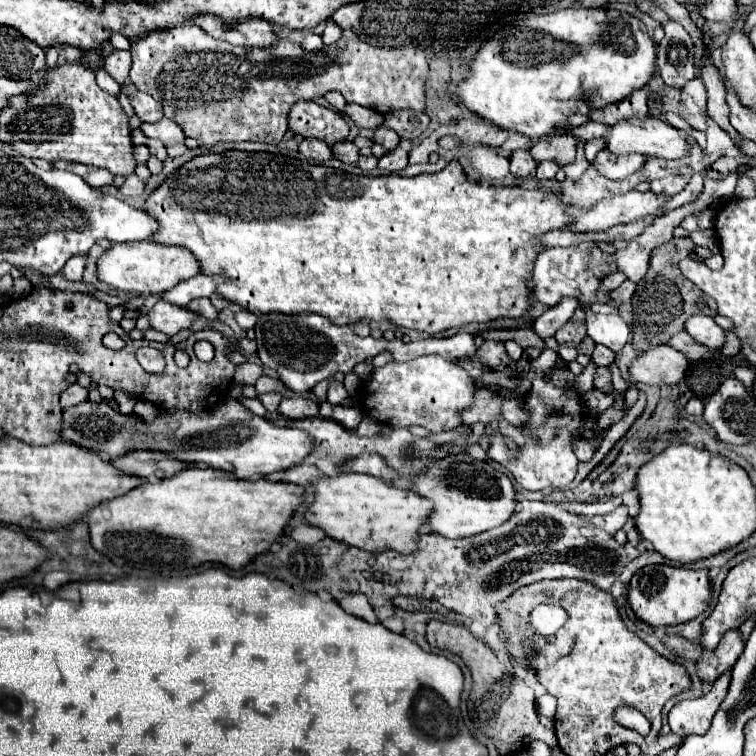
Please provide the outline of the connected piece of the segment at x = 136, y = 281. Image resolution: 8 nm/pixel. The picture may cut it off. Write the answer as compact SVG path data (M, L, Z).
M151 240L129 242L129 244L113 244L97 262L99 280L135 294L161 294L171 290L183 280L189 280L201 272L197 258L181 246L165 246Z

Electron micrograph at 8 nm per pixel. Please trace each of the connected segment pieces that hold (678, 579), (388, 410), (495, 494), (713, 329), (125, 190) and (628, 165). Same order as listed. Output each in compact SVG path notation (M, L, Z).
M665 564L645 566L631 578L627 602L633 608L635 616L649 626L683 624L707 610L707 604L711 600L711 582L707 576L709 576L707 570L693 572L687 568L673 568Z
M425 356L405 364L389 362L383 368L377 368L373 372L371 382L367 384L367 408L377 410L373 412L375 414L373 418L377 418L381 424L387 426L423 426L431 432L445 432L463 424L461 412L473 406L475 392L477 392L477 382L457 362L443 360L441 356Z
M449 454L439 462L431 462L429 472L413 478L413 482L413 490L435 502L435 510L425 522L427 530L447 538L465 538L497 528L515 510L515 488L511 480L487 462L473 460L469 454Z
M703 314L693 316L693 318L689 318L685 328L693 338L697 338L701 344L709 346L711 350L719 350L725 344L725 330L721 326L717 326L711 316L703 316Z
M131 174L119 190L121 190L123 196L131 196L131 198L135 198L135 196L139 196L139 194L145 190L145 182L139 180L137 174Z
M603 148L595 158L593 158L593 166L597 168L597 172L605 178L611 178L611 180L621 180L621 178L627 178L629 174L637 172L643 168L645 164L645 156L641 154L629 154L629 156L615 156L611 154L607 148Z

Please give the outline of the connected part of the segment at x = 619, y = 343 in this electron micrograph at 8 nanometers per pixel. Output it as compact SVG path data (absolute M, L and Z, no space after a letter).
M587 310L587 334L595 344L619 352L629 340L629 326L619 314L593 314Z

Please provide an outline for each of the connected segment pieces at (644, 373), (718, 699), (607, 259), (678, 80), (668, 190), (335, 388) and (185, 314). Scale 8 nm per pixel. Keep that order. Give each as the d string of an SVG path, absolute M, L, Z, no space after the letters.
M655 346L653 350L643 352L635 358L633 366L629 368L631 380L651 386L675 386L685 378L691 360L677 352L671 346Z
M725 672L713 682L713 688L709 694L695 698L695 700L683 700L675 704L669 712L669 728L673 734L687 738L691 734L705 734L711 726L711 720L715 712L719 710L723 698L729 690L731 674Z
M581 242L581 244L571 246L571 248L547 248L535 260L535 268L533 268L533 284L535 284L535 288L531 292L531 298L539 300L539 302L543 302L547 306L559 304L561 298L577 298L583 306L589 306L589 304L593 304L597 300L597 292L601 290L601 282L613 272L617 272L615 256L603 252L595 242Z
M675 20L663 22L665 36L657 44L657 68L665 84L683 88L685 82L695 78L695 44L689 32Z
M669 174L669 176L665 176L665 178L653 180L653 182L651 182L651 192L671 196L671 194L681 192L681 190L687 186L687 182L689 182L689 176L681 176L681 174Z
M331 382L329 392L327 392L327 400L329 400L331 404L341 404L341 402L345 402L347 398L349 398L349 394L347 394L345 386L339 384L339 382Z
M157 302L151 310L149 310L149 318L151 318L151 328L161 330L169 336L191 328L191 324L199 318L195 312L175 306L171 302Z

